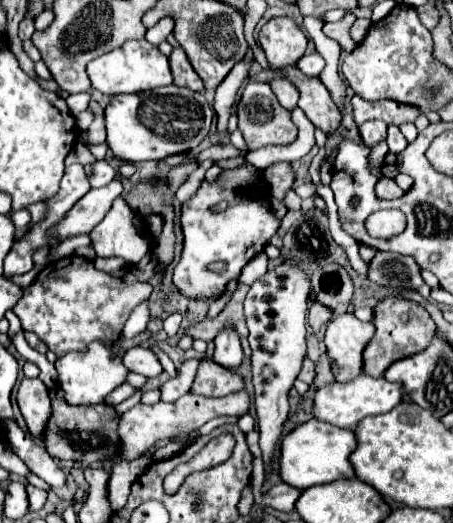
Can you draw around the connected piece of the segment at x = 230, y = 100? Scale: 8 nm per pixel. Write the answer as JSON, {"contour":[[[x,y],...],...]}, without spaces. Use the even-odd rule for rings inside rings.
{"contour":[[[244,58],[240,60],[230,72],[228,76],[224,78],[224,82],[216,88],[216,96],[214,96],[214,110],[216,110],[216,116],[218,116],[218,134],[226,134],[228,130],[228,118],[230,118],[230,110],[236,102],[236,96],[242,88],[242,84],[246,82],[248,78],[248,72],[250,72],[250,66],[252,66],[254,58]]]}

